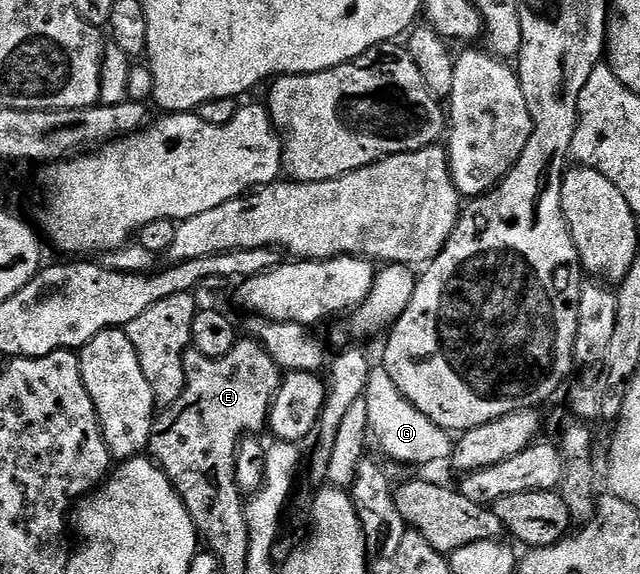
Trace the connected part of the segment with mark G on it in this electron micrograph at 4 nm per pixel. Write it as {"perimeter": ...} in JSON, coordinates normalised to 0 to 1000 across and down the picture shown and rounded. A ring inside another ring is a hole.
{"perimeter":[[[588,639],[577,648],[575,672],[566,695],[572,702],[575,746],[584,768],[600,780],[600,789],[625,810],[675,810],[680,803],[698,805],[706,794],[709,761],[698,747],[675,735],[633,697],[619,678],[609,674],[606,648]]]}

